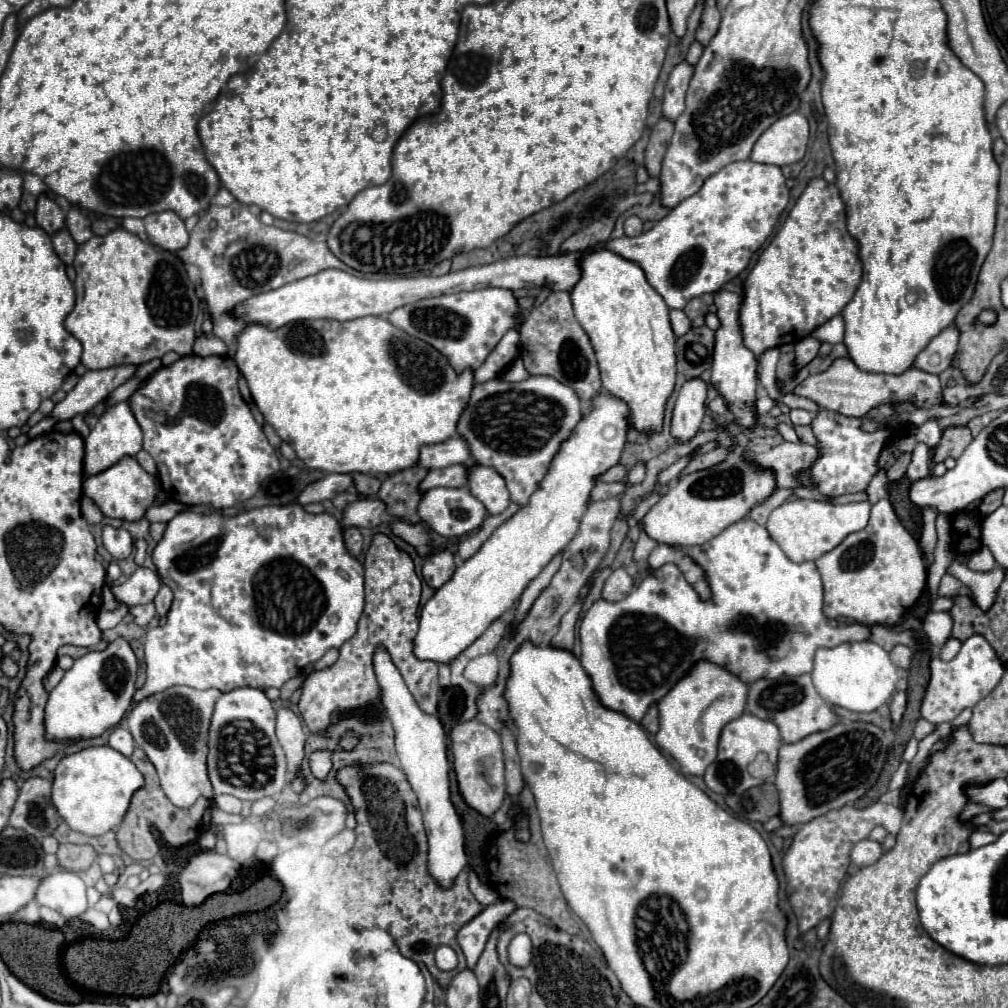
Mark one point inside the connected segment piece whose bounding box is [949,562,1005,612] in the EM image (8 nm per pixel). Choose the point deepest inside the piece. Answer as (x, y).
(984, 585)

